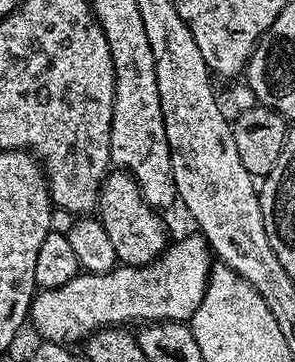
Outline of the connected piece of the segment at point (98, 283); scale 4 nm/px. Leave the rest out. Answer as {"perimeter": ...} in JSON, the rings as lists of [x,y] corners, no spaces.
{"perimeter":[[[193,233],[188,235],[185,239],[169,242],[168,246],[165,247],[164,252],[153,261],[148,263],[145,267],[130,267],[127,265],[117,265],[113,271],[107,271],[106,273],[98,273],[97,275],[90,275],[87,273],[81,273],[73,277],[70,281],[66,281],[66,285],[58,285],[58,289],[50,289],[49,291],[40,289],[37,290],[29,311],[30,327],[33,327],[42,338],[45,339],[45,344],[48,345],[72,345],[68,343],[76,343],[79,341],[87,340],[89,335],[93,335],[95,331],[100,331],[103,327],[124,327],[125,325],[132,325],[128,323],[136,323],[135,325],[147,325],[150,323],[183,323],[191,319],[195,310],[202,303],[202,297],[207,291],[208,277],[212,271],[212,264],[214,262],[214,256],[208,246],[208,240],[199,233]]]}

